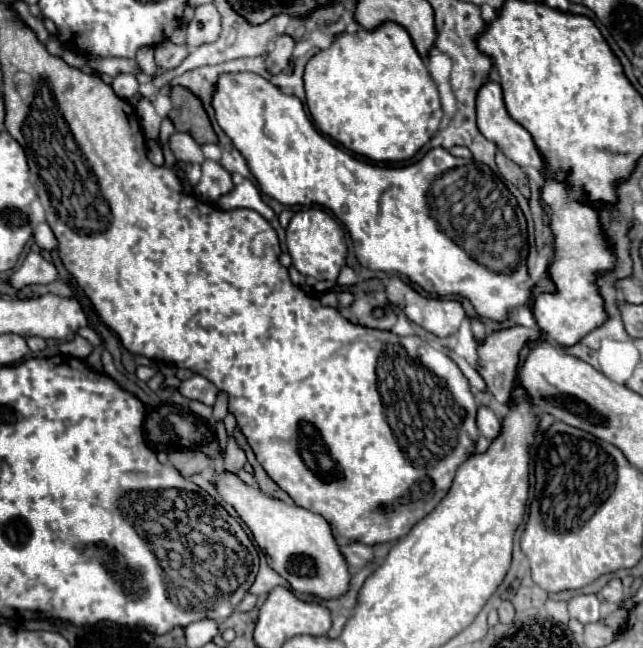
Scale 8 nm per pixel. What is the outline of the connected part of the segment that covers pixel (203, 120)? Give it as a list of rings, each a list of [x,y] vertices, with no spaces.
[[[182,86],[170,88],[170,100],[172,100],[172,110],[168,116],[176,132],[190,134],[198,144],[218,142],[200,100],[188,88],[182,88]]]

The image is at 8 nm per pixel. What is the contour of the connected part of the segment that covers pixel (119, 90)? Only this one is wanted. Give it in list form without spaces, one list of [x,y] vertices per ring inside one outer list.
[[[122,74],[122,76],[116,76],[114,82],[112,82],[112,90],[116,96],[124,98],[124,100],[130,100],[136,92],[138,92],[138,82],[136,82],[136,76],[134,74]]]

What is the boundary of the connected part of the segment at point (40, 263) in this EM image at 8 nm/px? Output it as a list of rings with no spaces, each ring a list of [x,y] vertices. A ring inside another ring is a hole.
[[[30,252],[22,266],[8,278],[8,284],[16,290],[30,284],[50,284],[58,278],[58,272],[52,262],[44,260],[40,254]]]

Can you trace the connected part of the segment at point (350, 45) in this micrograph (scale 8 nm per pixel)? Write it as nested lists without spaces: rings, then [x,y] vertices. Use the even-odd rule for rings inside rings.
[[[382,22],[374,30],[358,28],[354,34],[338,34],[328,50],[316,52],[306,64],[304,86],[306,104],[318,128],[354,154],[374,162],[400,162],[412,158],[434,136],[444,116],[436,82],[424,66],[422,56],[416,52],[408,32],[396,22]]]

